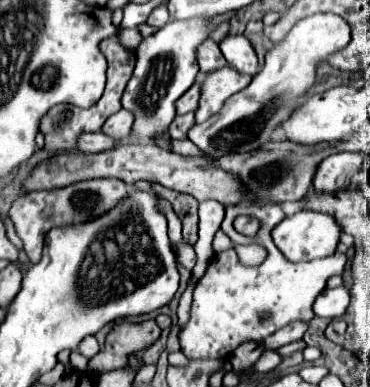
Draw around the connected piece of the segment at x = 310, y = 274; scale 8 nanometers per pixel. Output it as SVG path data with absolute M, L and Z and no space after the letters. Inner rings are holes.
M228 205L226 217L222 221L222 231L232 239L234 245L262 245L268 255L260 265L248 267L242 265L234 249L226 249L214 255L204 277L198 281L194 289L194 299L190 307L190 319L184 327L180 327L178 339L182 353L188 359L228 359L230 353L244 341L264 341L268 335L286 327L294 321L310 323L314 297L320 295L326 287L326 281L332 275L342 275L346 267L346 253L334 253L324 259L292 263L288 261L280 249L274 245L270 231L284 219L284 211L280 205ZM238 215L252 215L260 221L260 231L254 237L246 237L234 231L232 221ZM266 311L266 319L260 319L260 313Z

